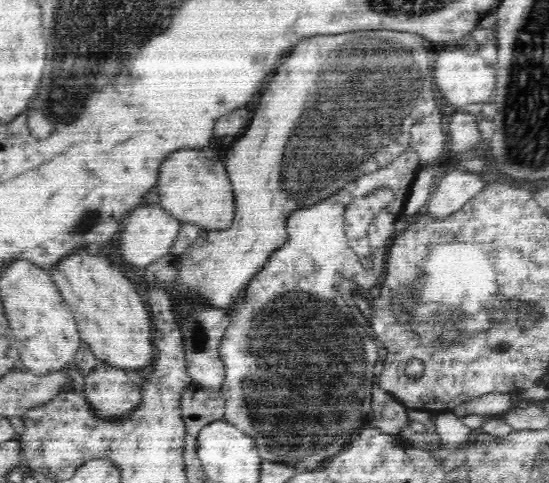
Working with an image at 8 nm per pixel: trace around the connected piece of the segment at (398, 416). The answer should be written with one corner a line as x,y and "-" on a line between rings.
376,384
372,392
372,414
374,425
383,433
391,434
398,439
403,439
400,432
409,426
407,408
402,402
394,398
389,392

